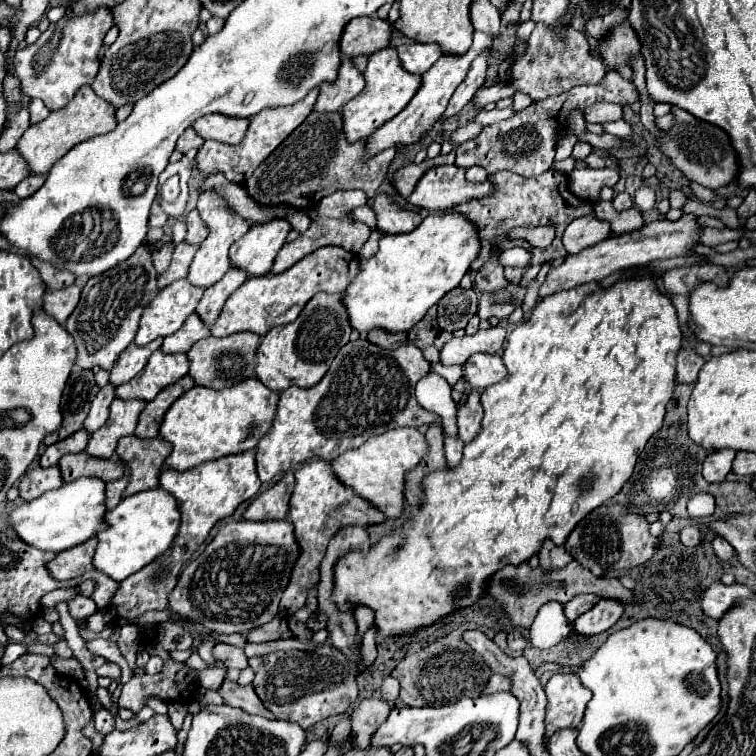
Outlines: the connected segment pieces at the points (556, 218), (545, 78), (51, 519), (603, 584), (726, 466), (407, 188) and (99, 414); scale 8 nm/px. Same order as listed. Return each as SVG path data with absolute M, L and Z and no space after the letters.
M553 169L541 173L539 177L519 177L519 175L509 173L509 171L499 171L495 175L489 175L487 179L493 185L491 195L487 195L483 199L461 203L461 205L455 205L449 209L451 213L459 213L463 217L469 217L469 221L473 225L477 225L483 259L487 261L487 255L493 249L493 245L501 243L505 229L509 229L509 227L541 227L541 225L553 225L557 229L557 235L549 247L533 249L533 263L565 259L567 251L561 243L561 235L563 235L561 231L573 219L593 213L593 201L583 201L583 199L575 197L567 187L567 177L561 173L555 173Z
M537 25L529 37L527 53L513 65L513 75L509 83L533 97L535 101L561 95L577 85L599 83L607 73L603 63L589 55L587 37L575 25L569 25L565 43L559 41L559 37L563 37L563 29L547 29L547 25Z
M83 477L61 485L59 489L47 491L41 497L33 499L31 503L15 507L7 517L5 529L13 531L13 535L25 541L27 545L59 553L71 549L71 545L75 547L95 537L99 529L105 529L103 515L105 515L105 483L97 477Z
M571 561L565 569L559 569L559 571L553 571L553 573L543 573L539 567L531 569L529 563L521 563L517 567L507 565L505 569L501 569L491 579L487 593L489 593L489 597L493 597L499 603L503 603L503 607L505 607L507 615L511 617L511 621L515 625L521 625L521 627L529 627L533 623L539 607L545 605L547 601L567 603L579 593L593 593L593 595L597 595L601 599L621 601L623 605L631 605L633 599L635 599L635 593L625 589L619 583L619 579L615 579L615 577L595 577L589 569L585 569L577 561Z
M719 449L719 451L709 453L705 463L703 463L703 477L709 483L725 481L727 473L731 471L733 459L735 459L735 451L733 449Z
M451 151L449 155L437 155L435 159L425 159L423 163L407 163L407 165L403 165L403 167L399 167L395 173L393 173L393 177L391 177L391 185L397 189L397 193L401 195L401 197L409 197L411 195L411 191L415 189L415 183L421 179L421 175L423 175L423 171L427 171L431 165L453 165L455 163L455 151Z
M105 385L103 389L99 389L99 393L95 395L95 399L91 401L91 411L85 419L83 429L87 433L95 433L99 427L103 427L107 423L109 417L109 405L115 397L115 387L113 385Z

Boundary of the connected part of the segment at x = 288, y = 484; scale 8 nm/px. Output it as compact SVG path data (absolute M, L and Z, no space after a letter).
M285 473L275 485L271 485L267 491L263 491L259 497L251 501L243 517L249 521L287 519L289 497L293 493L293 485L295 485L293 473Z

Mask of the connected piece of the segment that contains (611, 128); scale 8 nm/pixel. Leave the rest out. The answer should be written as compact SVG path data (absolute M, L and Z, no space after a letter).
M621 119L621 121L615 121L615 123L605 123L603 125L603 131L609 133L609 135L615 135L615 137L627 137L631 135L631 127Z

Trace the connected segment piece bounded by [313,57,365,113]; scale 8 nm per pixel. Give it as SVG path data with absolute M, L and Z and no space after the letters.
M349 57L343 59L339 67L339 77L335 83L323 83L319 89L319 97L315 101L313 111L319 113L331 113L331 111L341 111L341 107L351 101L359 91L365 87L363 75L355 69Z

